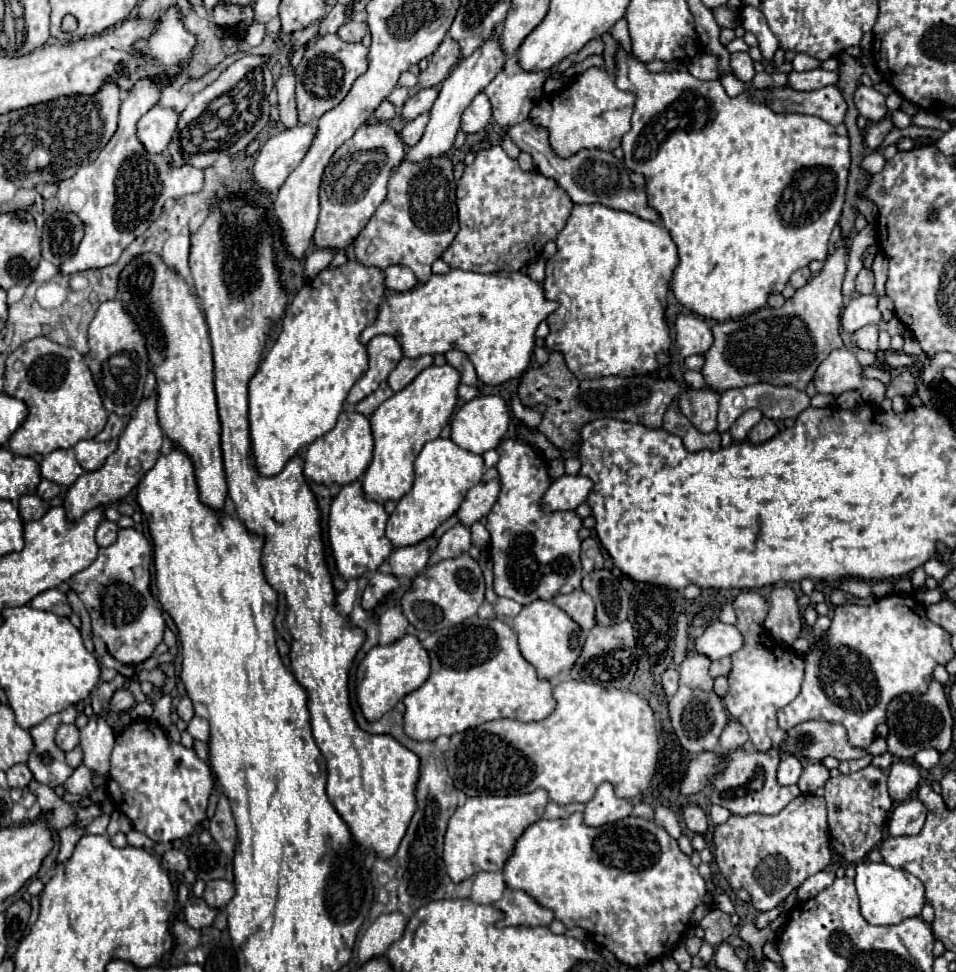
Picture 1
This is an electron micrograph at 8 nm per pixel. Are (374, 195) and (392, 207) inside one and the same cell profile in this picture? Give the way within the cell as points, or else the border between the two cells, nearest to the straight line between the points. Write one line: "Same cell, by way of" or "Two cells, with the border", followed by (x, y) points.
Two cells, with the border (351, 248), (360, 231), (364, 229), (368, 221), (376, 213), (376, 209), (386, 200), (391, 172), (405, 158)

